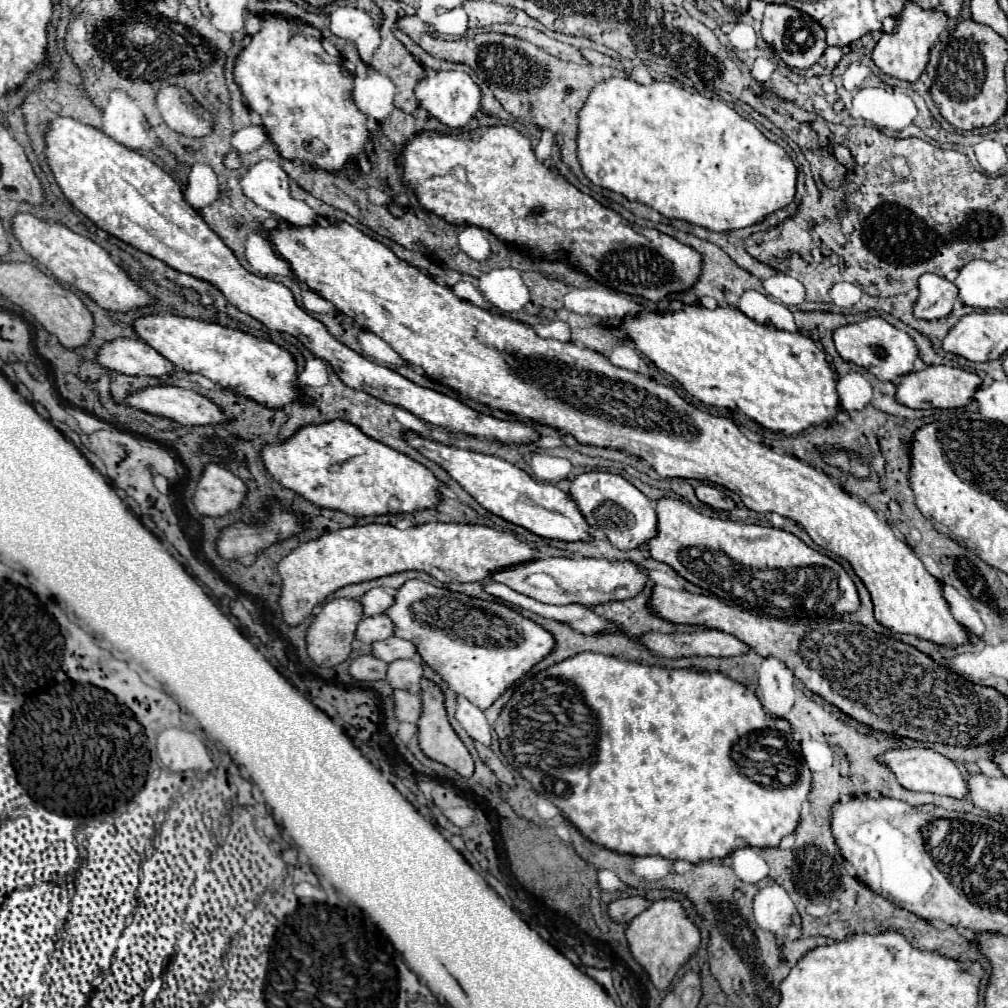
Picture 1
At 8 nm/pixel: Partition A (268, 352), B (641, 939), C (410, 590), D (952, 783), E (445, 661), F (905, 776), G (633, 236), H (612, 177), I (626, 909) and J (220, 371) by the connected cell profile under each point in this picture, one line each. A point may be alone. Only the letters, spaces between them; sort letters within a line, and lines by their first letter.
A J
B
C E
D F
G
H
I

